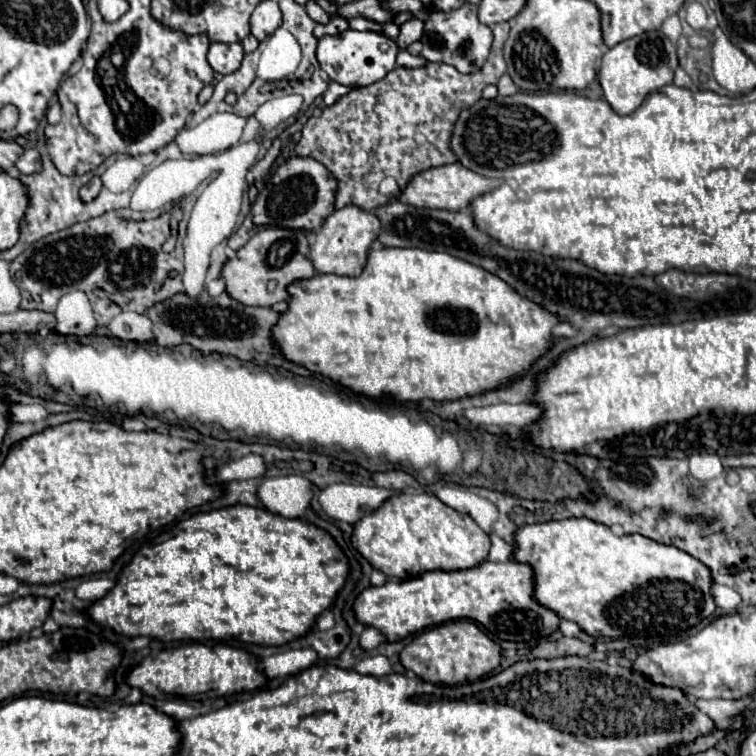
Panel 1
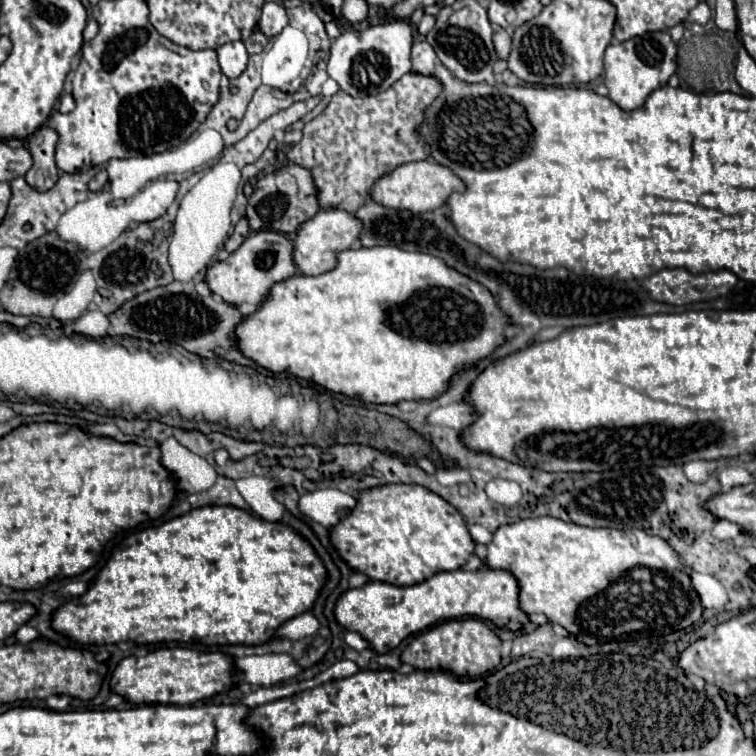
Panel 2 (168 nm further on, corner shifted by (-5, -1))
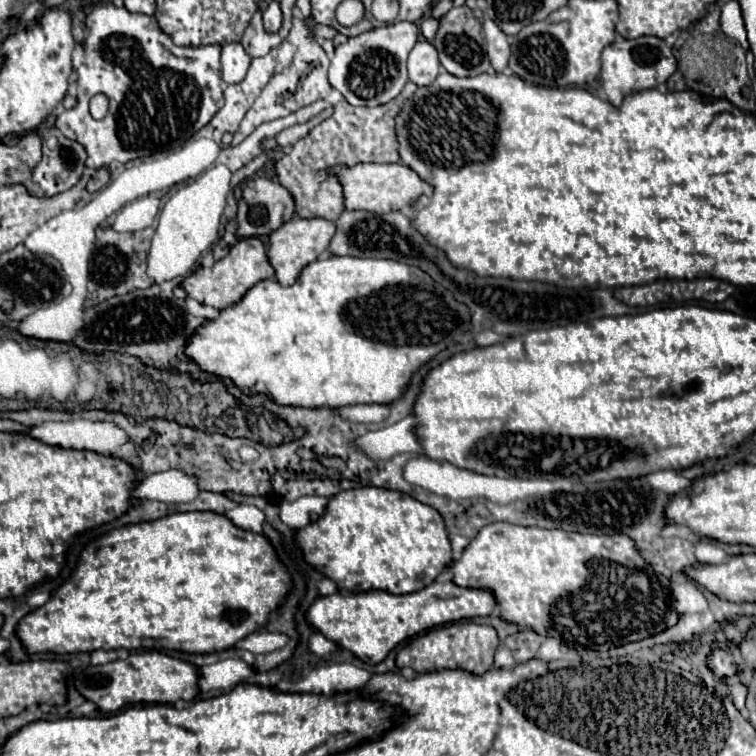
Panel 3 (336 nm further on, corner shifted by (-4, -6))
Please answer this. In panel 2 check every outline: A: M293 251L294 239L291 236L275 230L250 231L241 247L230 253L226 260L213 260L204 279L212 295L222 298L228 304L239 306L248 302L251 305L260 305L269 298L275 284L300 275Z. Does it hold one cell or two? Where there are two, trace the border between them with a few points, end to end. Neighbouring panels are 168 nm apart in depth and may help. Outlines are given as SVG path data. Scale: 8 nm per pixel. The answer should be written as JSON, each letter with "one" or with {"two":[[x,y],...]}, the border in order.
{"A":"one"}

